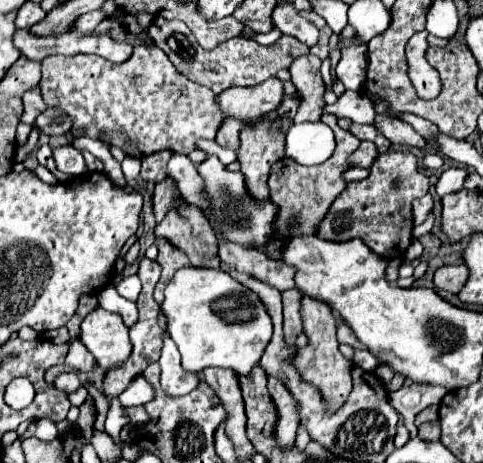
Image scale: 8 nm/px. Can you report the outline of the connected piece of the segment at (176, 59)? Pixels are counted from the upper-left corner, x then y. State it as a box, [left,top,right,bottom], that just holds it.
[147,17,309,91]

